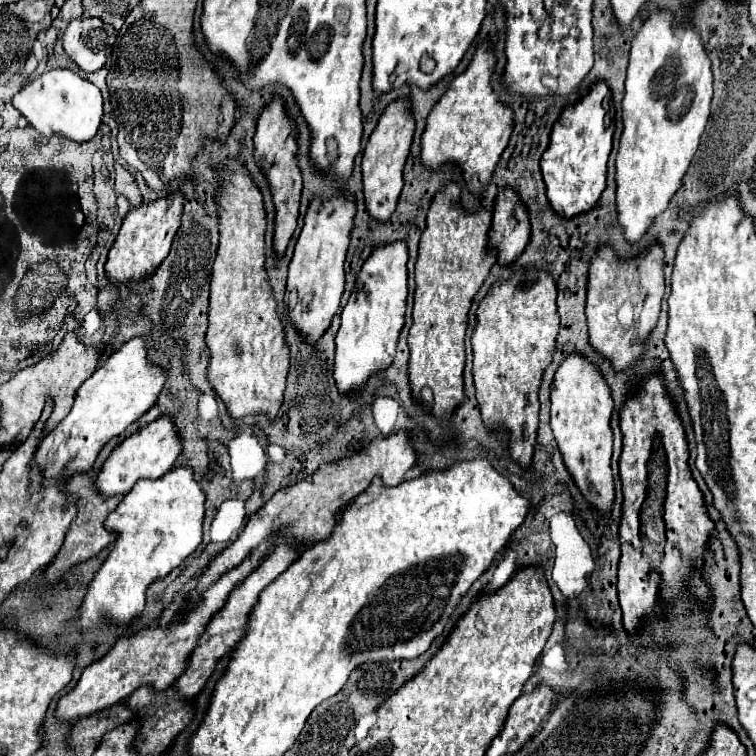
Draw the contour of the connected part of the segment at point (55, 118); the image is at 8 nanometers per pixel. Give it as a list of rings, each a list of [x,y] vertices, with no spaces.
[[[51,69],[35,77],[13,97],[13,105],[41,135],[57,133],[75,143],[91,141],[97,135],[103,119],[101,91],[69,69]]]

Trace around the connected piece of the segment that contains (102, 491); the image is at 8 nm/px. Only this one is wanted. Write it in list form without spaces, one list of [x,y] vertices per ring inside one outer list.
[[[169,417],[155,419],[153,423],[149,423],[147,427],[143,427],[141,431],[137,431],[135,435],[131,435],[129,439],[117,445],[117,449],[103,463],[99,475],[93,481],[93,487],[101,497],[123,497],[133,489],[133,485],[139,479],[163,477],[173,467],[179,453],[181,453],[181,445],[171,419]]]

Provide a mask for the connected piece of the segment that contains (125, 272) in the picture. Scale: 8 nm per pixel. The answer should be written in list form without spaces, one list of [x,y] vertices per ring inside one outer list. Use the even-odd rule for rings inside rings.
[[[173,193],[167,199],[159,199],[149,205],[139,205],[137,209],[129,211],[129,215],[123,219],[123,227],[113,247],[109,249],[109,259],[105,263],[107,281],[115,287],[129,287],[131,283],[141,283],[151,277],[163,263],[163,257],[167,257],[171,251],[173,237],[179,229],[181,209],[183,197],[181,193]]]

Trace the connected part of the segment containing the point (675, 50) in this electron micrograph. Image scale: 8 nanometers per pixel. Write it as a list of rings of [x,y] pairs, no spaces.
[[[669,11],[653,13],[631,43],[625,87],[623,135],[615,173],[617,221],[625,241],[637,243],[681,189],[709,119],[713,75],[697,31],[675,23]]]

